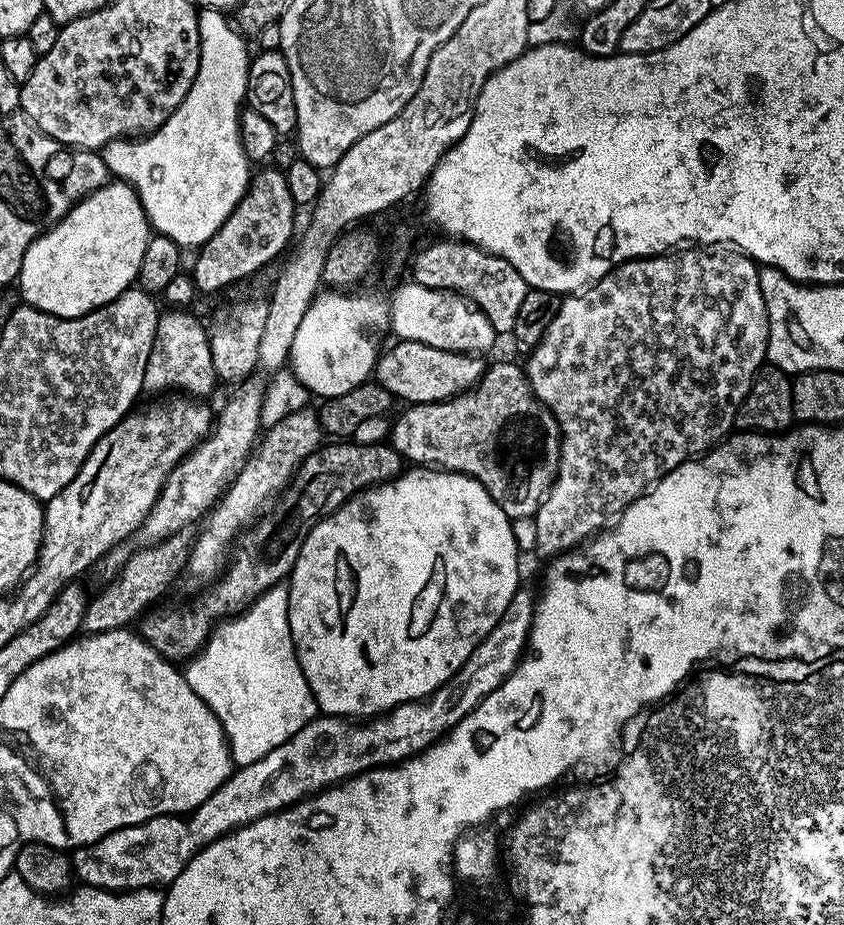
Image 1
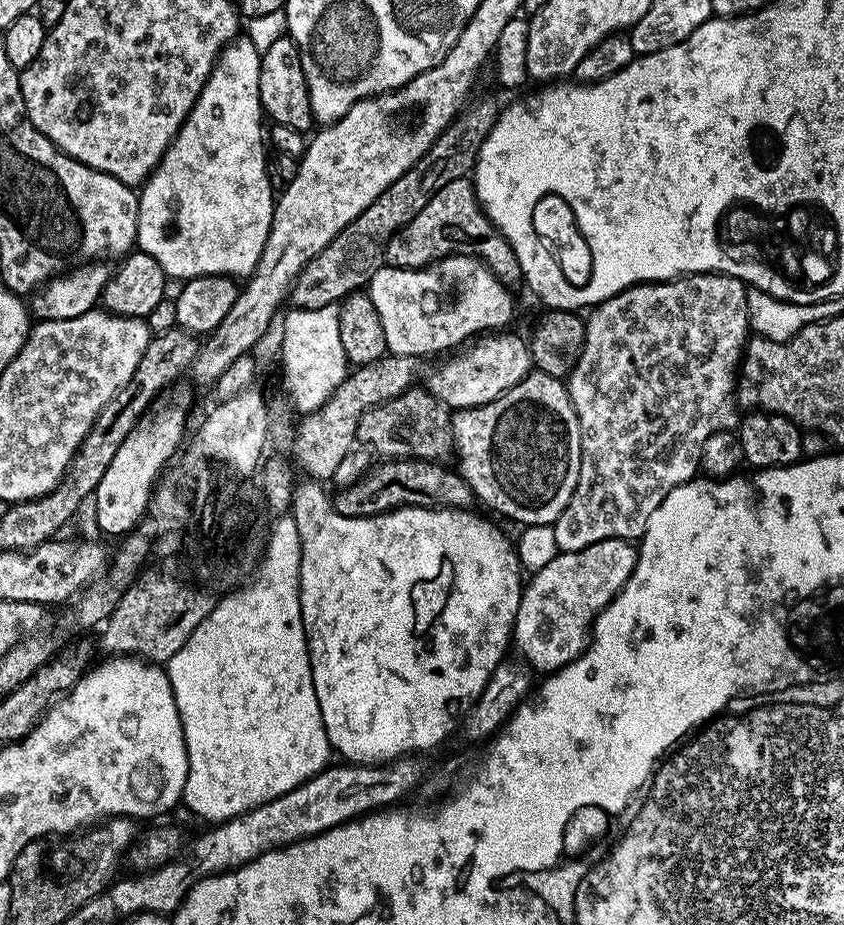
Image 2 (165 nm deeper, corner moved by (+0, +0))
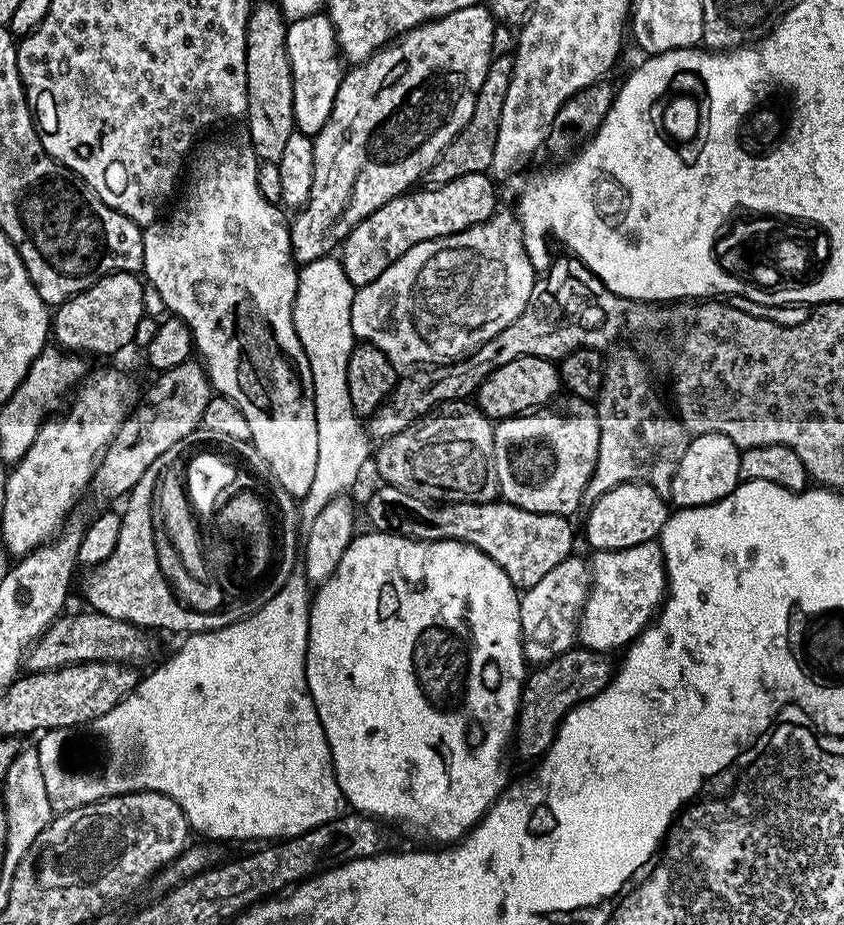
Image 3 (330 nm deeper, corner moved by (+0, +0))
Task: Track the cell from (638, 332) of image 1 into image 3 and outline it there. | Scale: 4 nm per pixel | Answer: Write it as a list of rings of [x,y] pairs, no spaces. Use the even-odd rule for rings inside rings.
[[[616,356],[613,360],[609,359],[604,365],[604,381],[594,407],[598,418],[598,458],[594,474],[588,479],[584,491],[583,503],[593,505],[596,500],[622,483],[649,484],[657,492],[668,494],[678,464],[687,450],[690,433],[679,415],[673,414],[670,408],[668,413],[667,406],[652,389],[652,384],[648,381],[647,366],[636,356]]]

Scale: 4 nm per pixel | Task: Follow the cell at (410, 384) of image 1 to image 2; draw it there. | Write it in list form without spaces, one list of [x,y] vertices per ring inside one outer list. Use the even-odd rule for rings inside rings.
[[[504,334],[485,335],[468,346],[473,348],[465,347],[461,356],[449,355],[449,360],[438,365],[428,376],[426,387],[430,395],[441,400],[449,410],[459,410],[494,402],[494,398],[506,394],[510,386],[518,386],[518,382],[522,382],[522,378],[526,378],[533,371],[527,339],[523,335],[500,335]]]

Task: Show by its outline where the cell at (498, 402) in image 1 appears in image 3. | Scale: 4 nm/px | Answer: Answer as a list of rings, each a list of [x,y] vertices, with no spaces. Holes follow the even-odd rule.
[[[561,399],[555,406],[545,406],[519,416],[507,416],[504,420],[495,421],[494,462],[500,496],[507,503],[522,510],[566,517],[571,517],[572,512],[582,508],[584,491],[588,479],[594,474],[598,458],[598,418],[595,407],[589,401],[567,399]]]

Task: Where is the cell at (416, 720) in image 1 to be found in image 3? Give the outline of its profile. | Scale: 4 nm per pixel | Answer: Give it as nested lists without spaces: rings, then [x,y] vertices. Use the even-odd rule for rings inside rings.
[[[656,540],[644,541],[626,549],[606,549],[593,551],[590,559],[590,587],[584,608],[580,612],[578,625],[578,644],[591,652],[612,654],[615,648],[627,649],[628,645],[640,635],[643,628],[653,623],[659,613],[668,590],[668,572],[664,569],[664,555]]]

